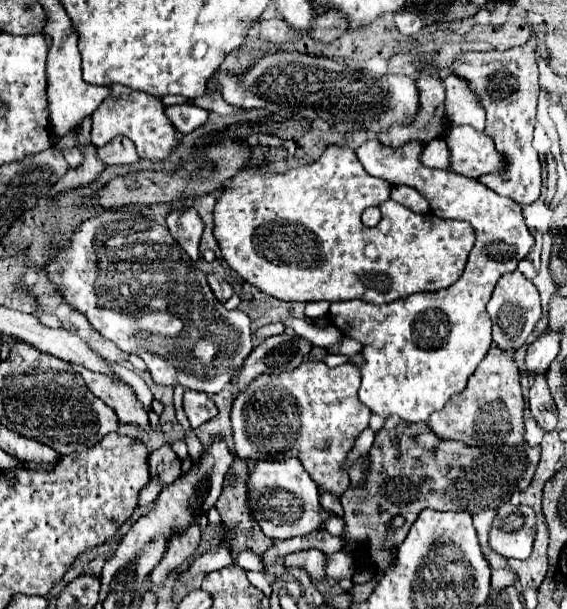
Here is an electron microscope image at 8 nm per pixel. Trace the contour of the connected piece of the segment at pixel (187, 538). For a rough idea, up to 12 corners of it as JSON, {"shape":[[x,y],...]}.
{"shape":[[199,525],[175,533],[163,561],[151,571],[151,589],[189,557],[201,541]]}

